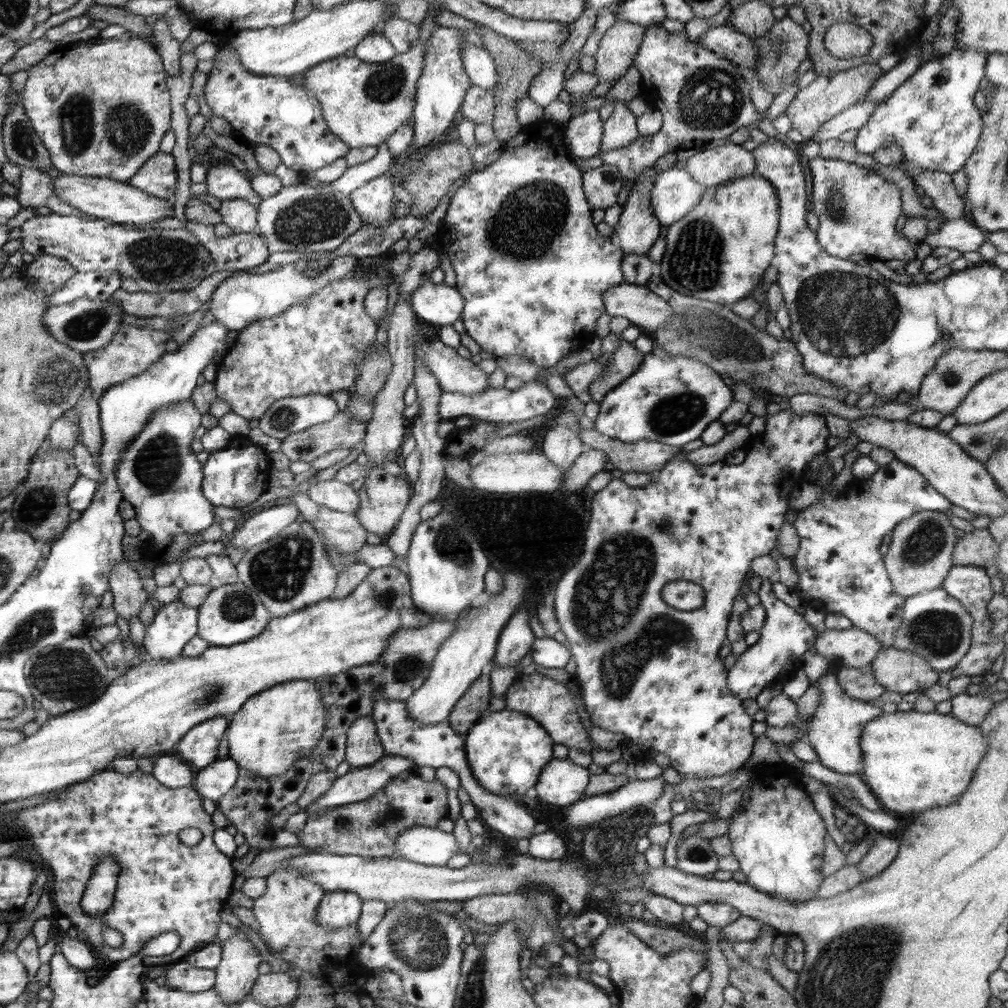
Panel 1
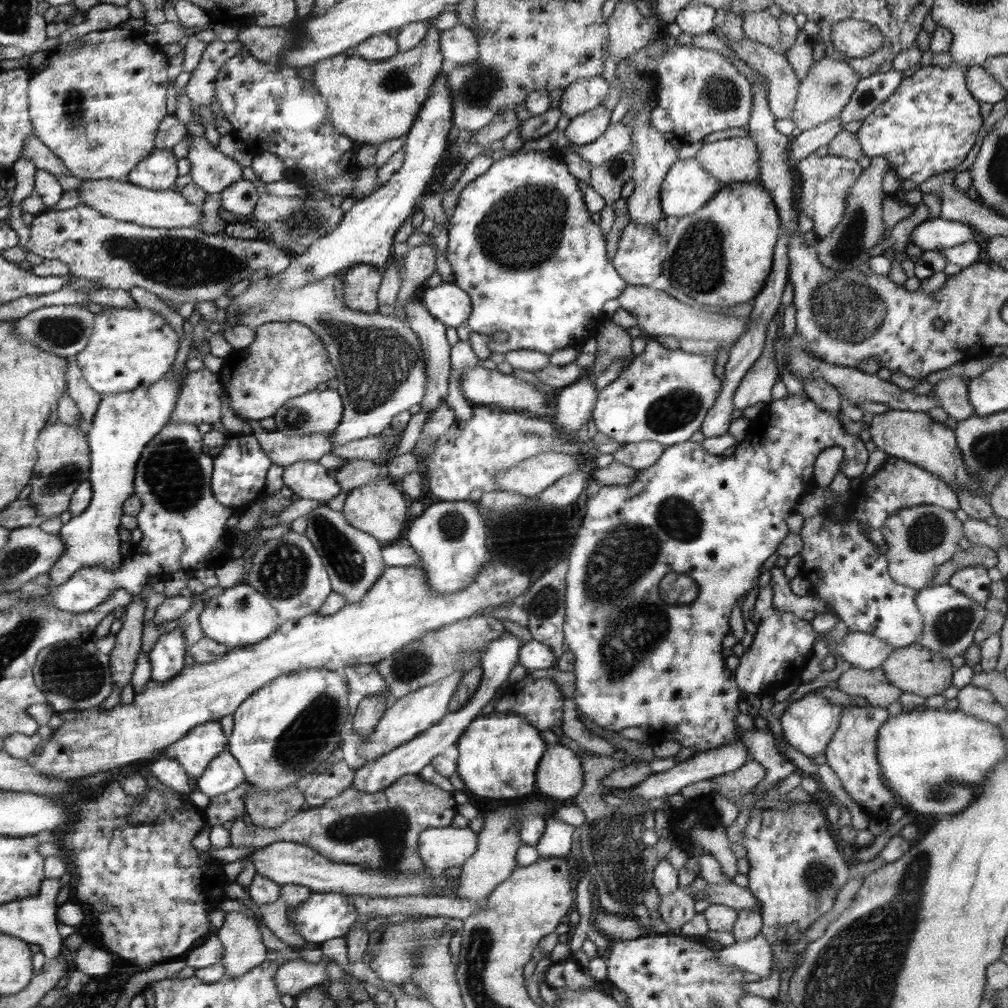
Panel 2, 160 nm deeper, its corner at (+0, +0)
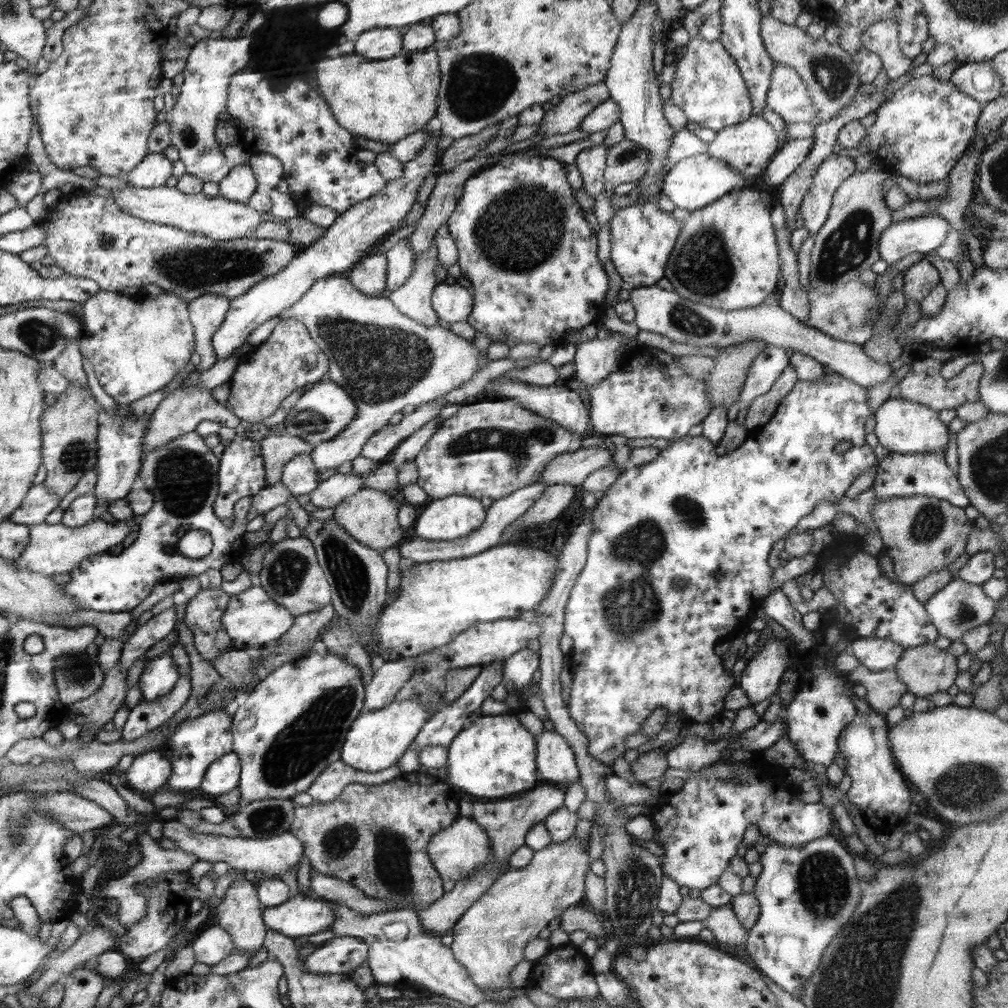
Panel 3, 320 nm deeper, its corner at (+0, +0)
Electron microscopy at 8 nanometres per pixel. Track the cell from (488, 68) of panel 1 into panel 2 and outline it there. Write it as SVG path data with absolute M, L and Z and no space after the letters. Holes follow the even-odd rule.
M458 22L453 28L442 31L439 47L444 71L449 72L455 66L473 63L478 58L477 36L464 23Z

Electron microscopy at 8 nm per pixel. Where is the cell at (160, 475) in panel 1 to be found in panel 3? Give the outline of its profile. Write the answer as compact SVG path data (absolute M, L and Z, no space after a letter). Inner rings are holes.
M196 431L183 434L171 440L164 446L157 446L147 454L141 462L140 477L144 487L152 491L154 504L144 515L139 517L141 528L137 532L137 538L129 546L117 555L106 553L95 554L93 557L85 558L76 569L69 572L72 579L66 583L65 591L75 598L77 605L82 609L97 610L98 612L128 612L134 610L149 594L150 590L162 580L162 578L184 578L184 576L198 576L210 568L220 570L222 564L234 563L236 558L245 554L244 532L248 524L248 512L250 512L252 497L241 498L234 507L235 519L232 524L222 522L217 517L214 509L214 502L220 494L220 479L217 474L220 472L220 460L210 452L210 446L204 444L201 434ZM194 529L202 529L210 533L213 540L213 549L204 558L188 558L180 554L178 541L185 532Z

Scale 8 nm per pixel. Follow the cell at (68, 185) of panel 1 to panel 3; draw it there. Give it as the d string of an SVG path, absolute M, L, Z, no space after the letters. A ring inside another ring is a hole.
M136 186L112 189L114 200L130 214L139 219L171 226L194 234L204 234L218 241L230 241L238 238L248 238L257 230L264 220L266 213L254 210L248 203L234 202L222 195L212 198L200 191L196 194L186 194L176 187L161 186L157 189L138 188Z

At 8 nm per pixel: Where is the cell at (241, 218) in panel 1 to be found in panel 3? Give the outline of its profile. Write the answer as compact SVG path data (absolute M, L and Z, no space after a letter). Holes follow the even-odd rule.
M249 162L234 166L232 172L219 182L219 194L239 203L247 203L259 188Z

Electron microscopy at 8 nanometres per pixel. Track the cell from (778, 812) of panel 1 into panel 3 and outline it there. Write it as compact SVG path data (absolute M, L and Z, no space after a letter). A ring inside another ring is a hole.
M834 833L816 838L804 847L780 845L772 838L766 839L766 849L760 855L762 873L756 878L754 896L760 904L760 914L756 924L749 928L746 950L756 963L756 969L765 974L772 982L781 986L792 996L799 998L803 984L818 971L822 953L826 946L838 936L850 920L862 897L861 882L857 878L854 855L846 846L843 838Z

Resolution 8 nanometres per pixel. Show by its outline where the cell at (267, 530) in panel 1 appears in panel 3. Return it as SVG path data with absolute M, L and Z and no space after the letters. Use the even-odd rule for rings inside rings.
M334 474L328 480L320 482L316 490L312 490L310 502L320 508L334 508L345 498L349 498L363 490L362 480L358 474Z

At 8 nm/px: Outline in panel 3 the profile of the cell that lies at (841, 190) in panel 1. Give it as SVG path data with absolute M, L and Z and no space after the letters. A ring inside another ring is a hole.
M832 153L818 166L799 208L803 214L804 227L810 235L815 236L822 228L828 218L836 189L853 172L854 159L848 155L840 156Z

